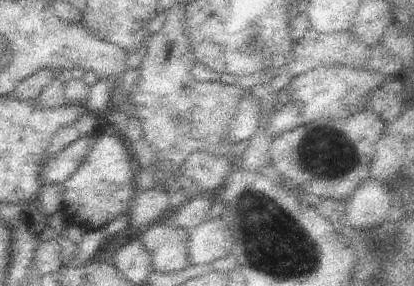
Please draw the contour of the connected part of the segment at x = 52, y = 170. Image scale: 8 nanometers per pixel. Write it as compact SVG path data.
M94 133L82 134L72 144L68 144L62 152L58 152L54 158L44 160L40 172L42 184L63 184L70 178L76 168L80 166L82 158L90 152L90 146L94 142Z

